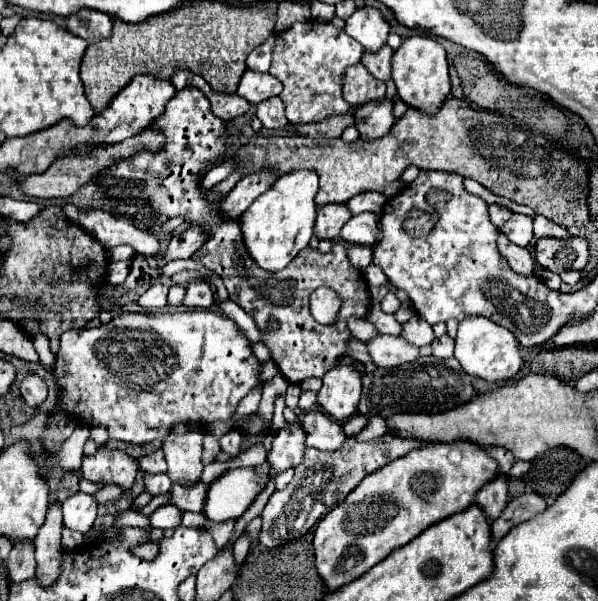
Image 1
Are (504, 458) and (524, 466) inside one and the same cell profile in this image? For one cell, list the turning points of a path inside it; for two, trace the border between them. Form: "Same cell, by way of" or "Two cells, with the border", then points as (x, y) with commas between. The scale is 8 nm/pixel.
Two cells, with the border (507, 476), (510, 469), (514, 465), (516, 458)

